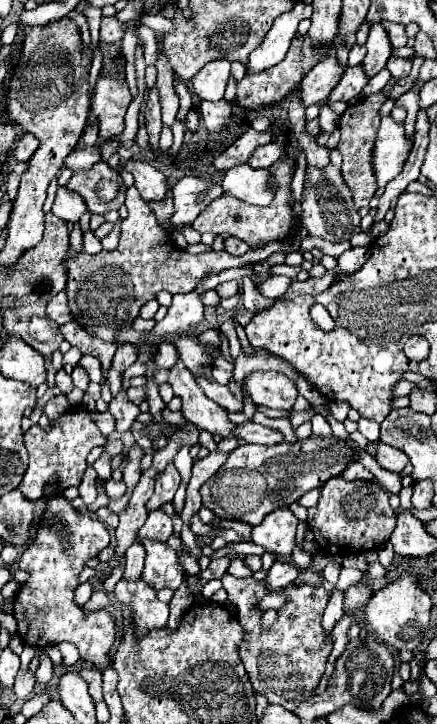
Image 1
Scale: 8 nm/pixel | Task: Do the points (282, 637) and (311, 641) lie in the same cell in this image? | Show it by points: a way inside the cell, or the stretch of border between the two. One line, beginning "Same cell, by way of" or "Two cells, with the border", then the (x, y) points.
Same cell, by way of (304, 632)

